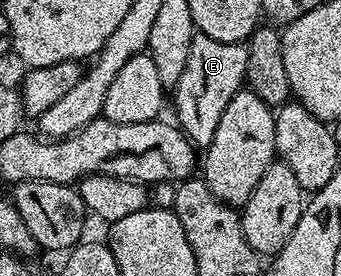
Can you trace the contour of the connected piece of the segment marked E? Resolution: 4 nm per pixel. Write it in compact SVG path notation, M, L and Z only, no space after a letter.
M199 31L192 36L190 59L186 59L186 71L182 71L174 93L175 120L193 145L206 147L214 139L214 130L218 128L218 119L222 119L222 111L226 111L226 103L245 84L247 54L244 43L218 43L218 39L210 39L210 35Z

